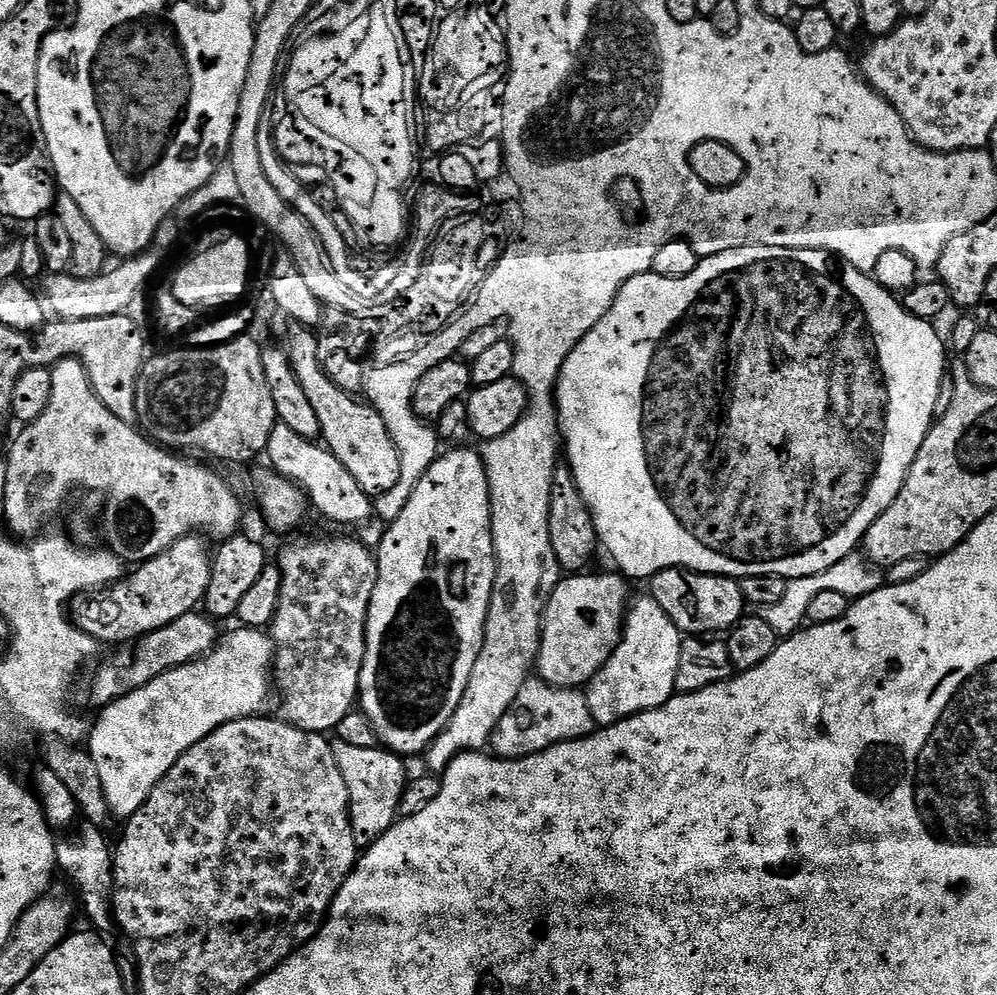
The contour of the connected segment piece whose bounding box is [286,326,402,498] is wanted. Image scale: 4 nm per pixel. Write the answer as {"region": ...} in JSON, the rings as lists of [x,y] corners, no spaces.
{"region":[[[304,326],[293,327],[288,336],[286,351],[294,366],[294,374],[302,382],[302,390],[306,390],[306,398],[318,410],[320,435],[329,452],[339,458],[342,466],[354,474],[354,482],[362,486],[364,493],[370,497],[384,496],[400,481],[402,453],[396,449],[394,438],[390,438],[390,430],[386,430],[386,422],[382,422],[379,412],[371,404],[355,395],[343,392],[332,381],[320,366],[318,346],[320,340],[315,331]]]}

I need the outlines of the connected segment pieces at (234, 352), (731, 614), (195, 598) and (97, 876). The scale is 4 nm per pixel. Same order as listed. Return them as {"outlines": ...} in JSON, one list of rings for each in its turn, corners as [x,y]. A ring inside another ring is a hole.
{"outlines":[[[[241,340],[233,347],[216,349],[216,352],[186,352],[180,355],[163,355],[161,357],[149,355],[144,361],[136,383],[136,418],[144,435],[165,449],[182,450],[178,448],[185,448],[188,451],[185,453],[188,454],[194,454],[190,452],[205,452],[206,455],[213,456],[216,460],[229,460],[232,464],[244,464],[247,460],[254,459],[259,452],[260,455],[267,453],[270,434],[278,422],[274,410],[274,398],[269,392],[266,374],[262,370],[262,358],[258,357],[256,347],[253,347],[253,344],[248,340]]],[[[667,568],[650,578],[650,594],[682,634],[704,638],[707,632],[727,633],[746,615],[746,601],[739,583],[730,576],[708,576],[683,568]]],[[[203,535],[184,536],[154,559],[143,561],[137,572],[129,571],[107,588],[76,596],[70,605],[72,623],[90,634],[97,645],[131,645],[141,636],[149,636],[162,626],[170,626],[182,618],[182,614],[197,611],[203,605],[206,586],[210,586],[212,556],[208,547],[209,541]]],[[[84,826],[77,836],[72,836],[68,841],[57,843],[56,866],[57,869],[72,879],[76,887],[75,895],[82,905],[82,912],[88,915],[88,920],[93,929],[101,934],[108,934],[114,928],[114,911],[112,895],[116,889],[114,874],[112,873],[112,861],[114,859],[113,849],[108,848],[104,836],[99,827]],[[84,903],[84,904],[83,904]]]]}

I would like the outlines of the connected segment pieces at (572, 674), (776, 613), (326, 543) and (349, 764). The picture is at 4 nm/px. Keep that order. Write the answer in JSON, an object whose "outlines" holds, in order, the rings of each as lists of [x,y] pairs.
{"outlines":[[[[615,574],[616,576],[588,575],[565,575],[554,590],[544,611],[544,631],[540,633],[540,652],[536,655],[535,667],[538,669],[539,679],[556,688],[583,689],[606,666],[606,662],[620,644],[620,637],[624,634],[624,622],[630,607],[629,581],[620,574]]],[[[853,554],[842,558],[837,564],[827,568],[825,572],[819,572],[813,576],[803,576],[797,580],[789,580],[782,602],[774,602],[774,606],[759,609],[758,615],[766,622],[770,622],[770,626],[774,626],[777,637],[787,638],[799,632],[807,621],[808,607],[814,594],[822,594],[825,590],[834,590],[838,594],[848,597],[849,601],[853,601],[859,600],[862,596],[869,596],[881,586],[881,573],[863,555]]],[[[316,540],[313,544],[300,544],[297,548],[288,548],[280,556],[278,567],[282,574],[282,594],[280,605],[270,625],[270,635],[274,649],[274,684],[280,687],[280,712],[285,724],[293,724],[304,732],[332,734],[342,718],[346,718],[358,704],[360,694],[360,675],[362,662],[366,654],[366,626],[368,625],[368,607],[374,594],[374,586],[378,582],[378,566],[373,549],[368,549],[360,540]]],[[[339,738],[333,739],[331,746],[334,762],[338,762],[338,770],[342,770],[342,778],[346,782],[352,833],[357,845],[367,846],[386,834],[400,816],[402,794],[410,779],[409,773],[404,773],[405,761],[397,753],[380,746],[350,746],[350,742],[342,742]]]]}

